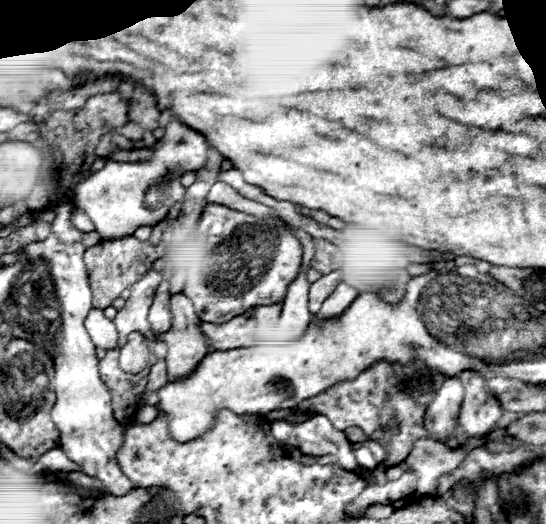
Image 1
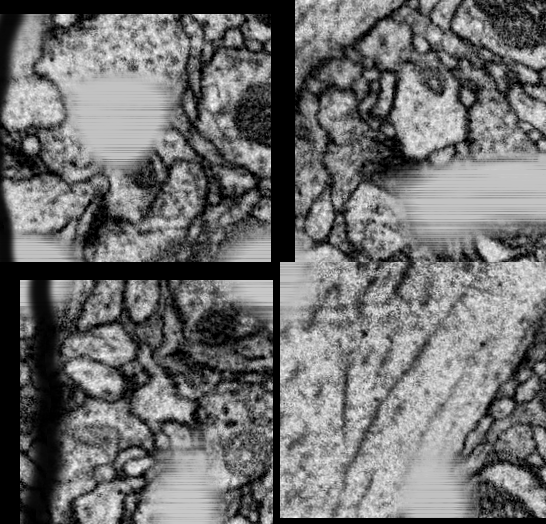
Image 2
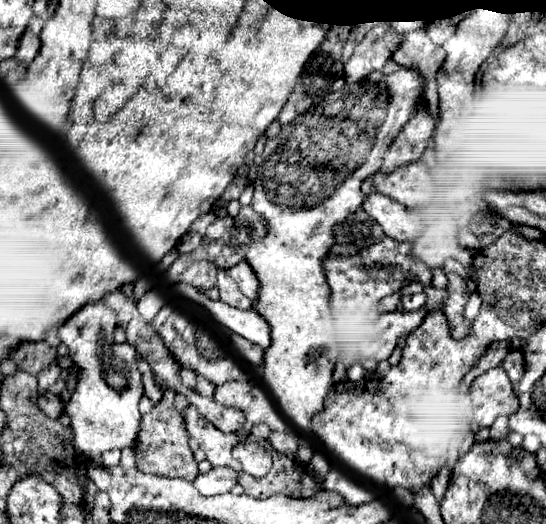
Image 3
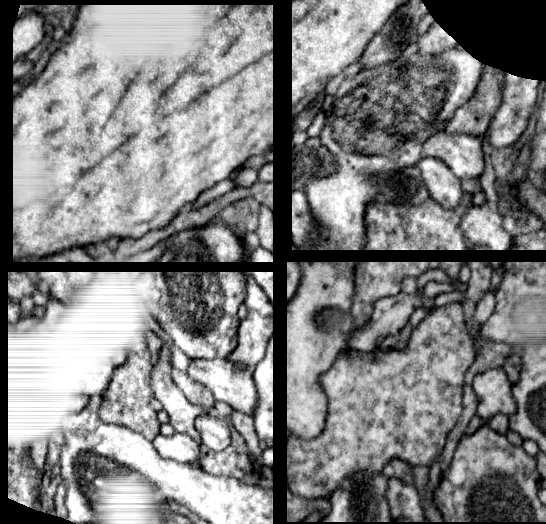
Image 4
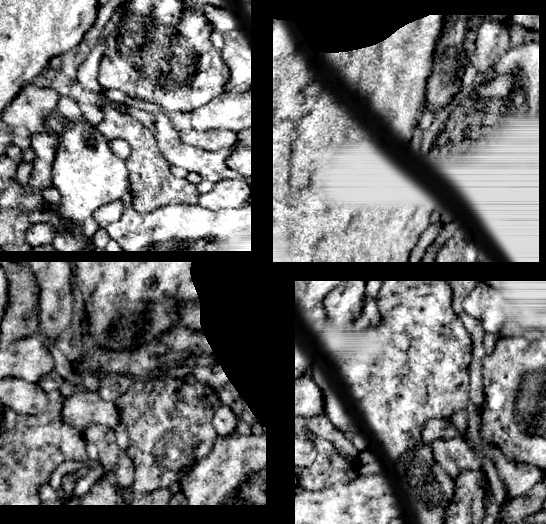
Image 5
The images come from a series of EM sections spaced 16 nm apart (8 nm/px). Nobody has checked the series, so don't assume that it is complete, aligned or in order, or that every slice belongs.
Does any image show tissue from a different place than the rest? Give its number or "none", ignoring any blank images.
none

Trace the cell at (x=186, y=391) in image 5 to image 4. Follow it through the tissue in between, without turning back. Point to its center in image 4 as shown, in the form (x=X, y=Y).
(x=542, y=292)

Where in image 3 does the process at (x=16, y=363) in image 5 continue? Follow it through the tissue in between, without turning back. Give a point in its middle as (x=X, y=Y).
(x=412, y=186)

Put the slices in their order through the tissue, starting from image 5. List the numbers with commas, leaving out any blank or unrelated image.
5, 4, 2, 1, 3

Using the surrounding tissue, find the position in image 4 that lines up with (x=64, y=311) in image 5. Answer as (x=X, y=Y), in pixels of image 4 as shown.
(x=513, y=131)

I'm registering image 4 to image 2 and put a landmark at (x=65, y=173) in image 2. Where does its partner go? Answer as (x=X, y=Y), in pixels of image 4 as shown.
(x=294, y=482)

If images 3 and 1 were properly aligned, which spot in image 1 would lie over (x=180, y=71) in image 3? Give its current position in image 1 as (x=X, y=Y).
(x=493, y=154)

